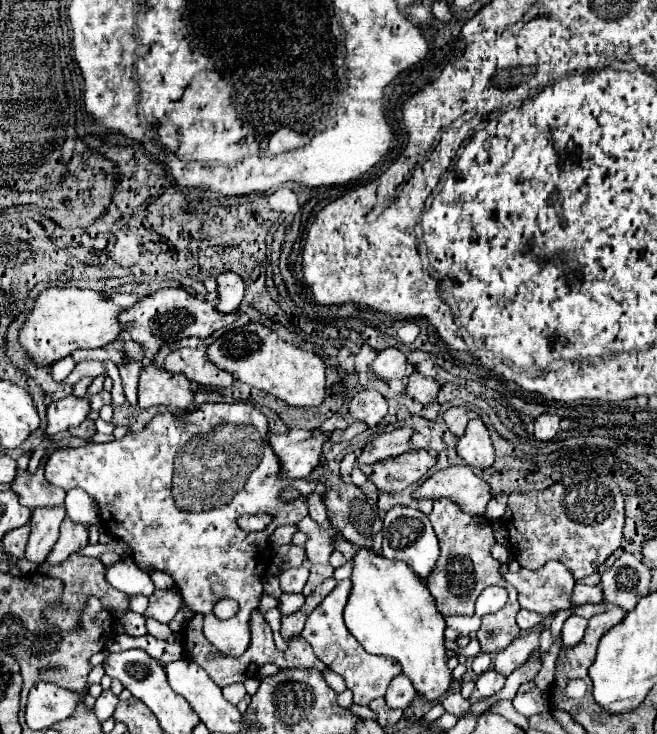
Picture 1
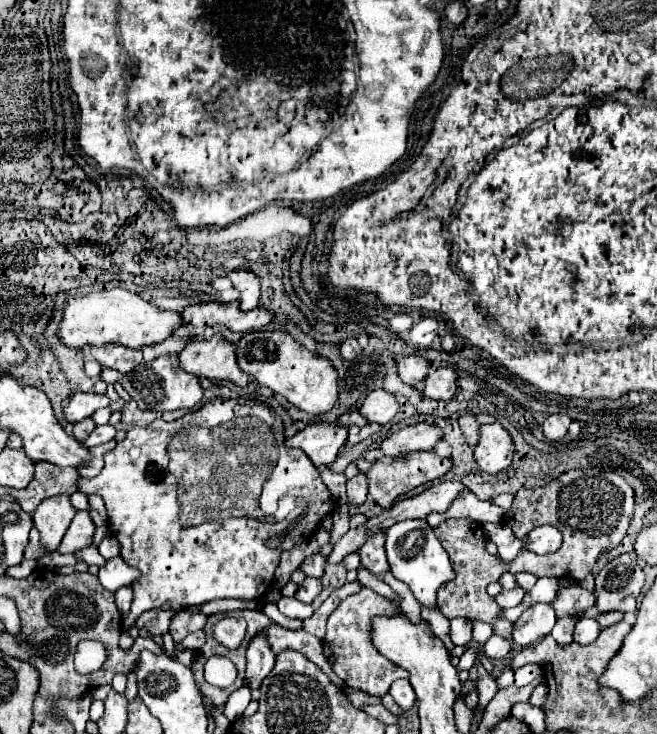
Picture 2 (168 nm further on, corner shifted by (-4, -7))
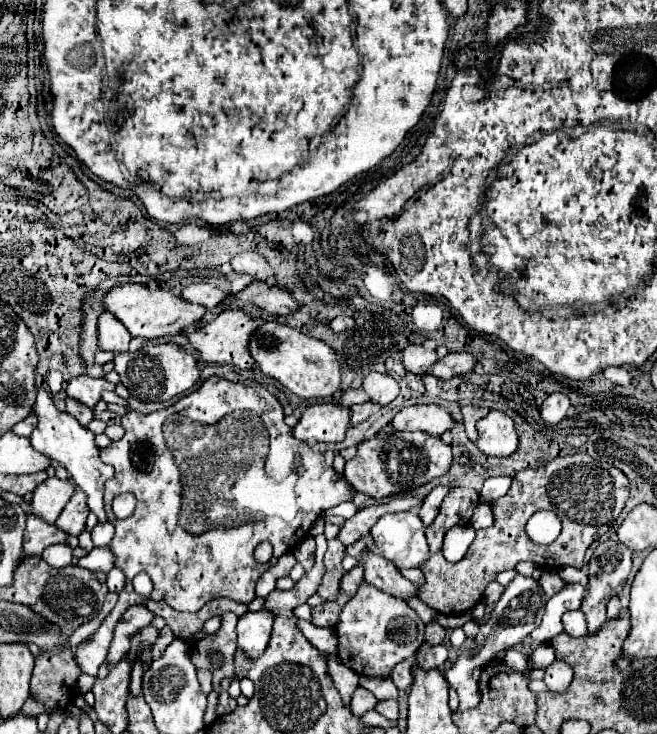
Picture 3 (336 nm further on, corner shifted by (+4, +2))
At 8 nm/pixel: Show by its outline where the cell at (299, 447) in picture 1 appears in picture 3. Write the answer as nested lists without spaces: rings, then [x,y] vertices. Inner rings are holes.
[[[316,404],[306,408],[292,434],[308,444],[316,442],[342,442],[348,430],[350,408],[340,404]]]

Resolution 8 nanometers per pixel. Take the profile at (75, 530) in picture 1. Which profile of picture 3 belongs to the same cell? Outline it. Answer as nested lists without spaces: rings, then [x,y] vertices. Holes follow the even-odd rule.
[[[76,492],[70,502],[64,506],[60,518],[56,520],[56,528],[60,528],[66,534],[80,536],[80,532],[86,528],[86,516],[88,516],[88,504],[86,504],[86,494]]]

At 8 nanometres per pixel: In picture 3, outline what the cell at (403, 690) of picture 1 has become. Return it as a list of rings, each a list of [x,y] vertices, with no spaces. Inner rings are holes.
[[[404,660],[404,662],[400,662],[400,664],[392,670],[390,678],[392,678],[392,682],[396,684],[398,690],[406,690],[406,688],[410,688],[410,684],[412,684],[410,668],[412,668],[412,660]]]

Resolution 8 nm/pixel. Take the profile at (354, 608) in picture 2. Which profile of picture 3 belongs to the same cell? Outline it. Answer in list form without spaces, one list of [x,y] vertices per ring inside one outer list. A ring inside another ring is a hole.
[[[362,582],[358,592],[344,604],[334,632],[338,636],[340,664],[368,678],[386,678],[398,662],[412,658],[424,644],[424,622],[420,616],[404,600],[392,598],[368,582]]]

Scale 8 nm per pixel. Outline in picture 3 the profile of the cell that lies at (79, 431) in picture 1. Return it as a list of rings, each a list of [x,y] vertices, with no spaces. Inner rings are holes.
[[[66,400],[66,412],[72,414],[82,426],[88,426],[90,420],[94,418],[94,414],[92,414],[92,410],[88,406],[84,406],[80,402],[72,402],[72,400]]]

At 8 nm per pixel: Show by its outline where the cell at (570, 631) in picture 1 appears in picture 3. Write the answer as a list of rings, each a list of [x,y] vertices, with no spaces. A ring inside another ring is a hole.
[[[574,610],[574,612],[568,612],[564,614],[562,618],[564,622],[564,632],[568,632],[570,636],[578,638],[578,636],[586,636],[588,634],[588,626],[586,626],[586,618],[580,610]]]

